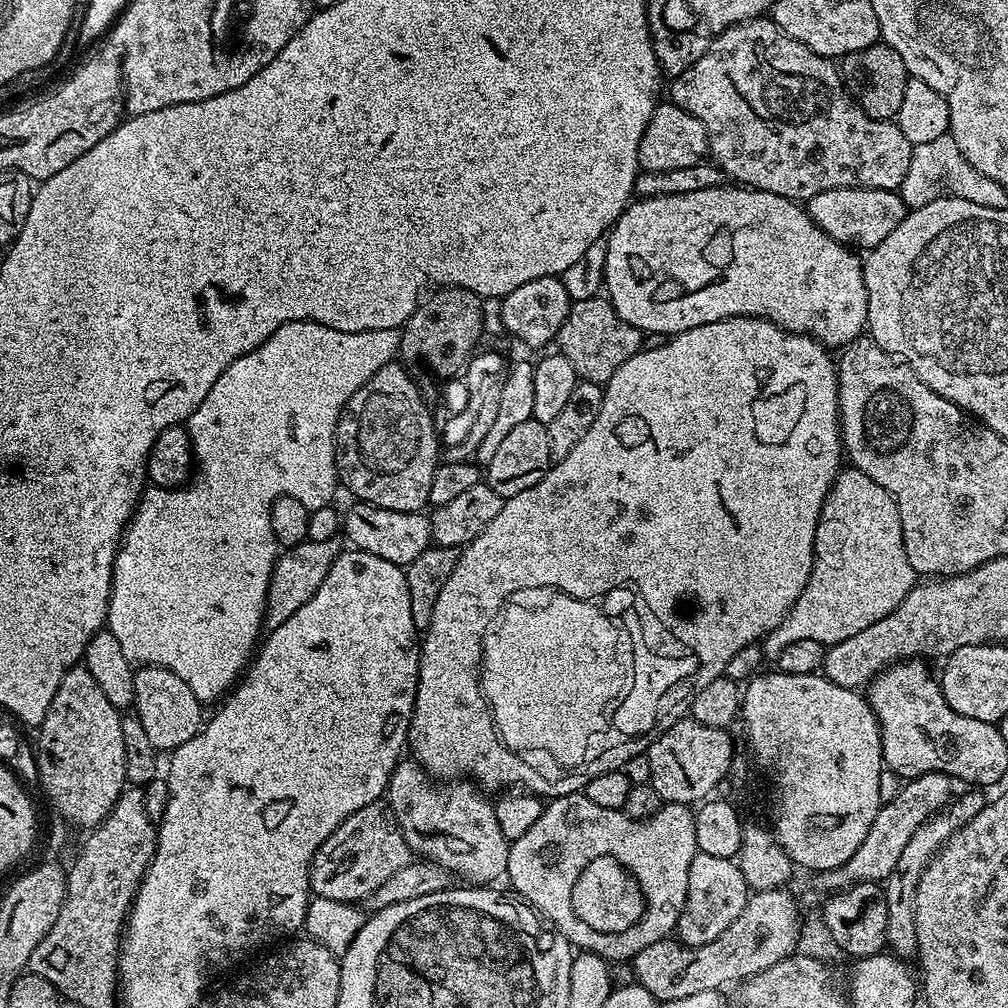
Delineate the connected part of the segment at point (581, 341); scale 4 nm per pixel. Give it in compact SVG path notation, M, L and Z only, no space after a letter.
M603 295L586 298L585 301L572 302L572 309L562 322L562 330L557 334L555 343L560 344L559 355L570 358L570 366L574 366L580 380L589 380L601 386L608 380L635 352L641 351L645 333L630 326L630 322L622 322L614 310L612 301Z

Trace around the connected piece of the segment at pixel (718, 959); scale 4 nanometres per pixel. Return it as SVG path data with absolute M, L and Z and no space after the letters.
M787 887L775 888L774 890L762 890L761 892L752 892L748 897L746 906L714 942L706 942L706 946L698 946L691 949L688 961L684 964L685 945L681 944L679 939L665 938L646 946L637 956L633 956L630 961L630 967L634 975L635 983L645 987L646 990L654 996L659 1002L666 1000L687 998L698 991L724 990L727 984L743 982L749 976L762 974L762 970L770 970L774 962L782 962L788 956L797 951L796 943L800 940L800 908L796 905L794 897L788 893Z

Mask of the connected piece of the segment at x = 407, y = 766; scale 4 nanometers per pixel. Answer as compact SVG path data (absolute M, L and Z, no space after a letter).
M404 758L392 771L386 803L417 857L442 866L453 877L461 876L469 885L492 886L507 873L510 842L498 826L493 801L483 795L487 796L467 779L441 782L429 776L415 759Z

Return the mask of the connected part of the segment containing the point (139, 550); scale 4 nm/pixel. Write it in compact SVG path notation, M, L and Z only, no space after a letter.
M295 320L278 326L278 330L274 330L274 334L270 338L266 338L266 342L262 342L262 346L250 350L250 354L242 354L242 358L230 362L230 366L226 366L226 370L222 370L218 382L214 382L214 386L210 386L210 394L206 394L206 398L202 398L202 406L198 406L198 410L194 410L194 414L186 421L188 437L192 439L194 468L198 475L187 486L178 488L145 487L140 501L136 504L136 511L133 512L120 541L120 548L116 551L116 561L112 563L112 589L108 599L106 628L107 631L114 634L114 638L118 638L118 642L122 645L122 654L126 654L126 658L131 660L133 665L156 664L160 668L178 674L178 678L182 678L182 682L186 682L186 686L190 686L190 690L194 690L194 694L202 702L216 699L219 701L241 679L242 673L253 659L254 649L262 636L264 607L268 597L270 578L278 555L274 530L270 526L270 510L280 496L298 498L310 510L326 508L333 503L332 495L335 494L336 488L338 489L336 427L340 421L340 411L375 372L382 366L393 363L395 356L392 355L397 355L399 352L400 332L395 328L343 332L342 330L334 330L330 326L322 326L318 322Z

